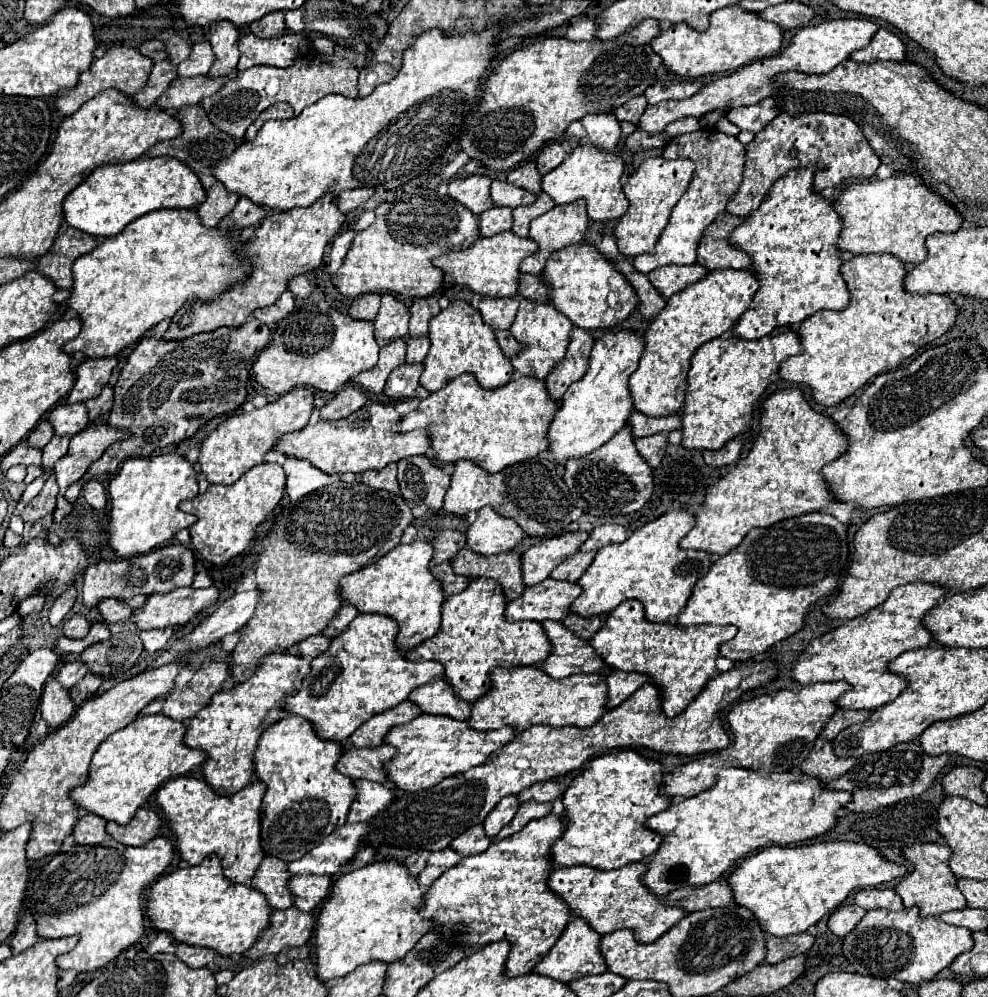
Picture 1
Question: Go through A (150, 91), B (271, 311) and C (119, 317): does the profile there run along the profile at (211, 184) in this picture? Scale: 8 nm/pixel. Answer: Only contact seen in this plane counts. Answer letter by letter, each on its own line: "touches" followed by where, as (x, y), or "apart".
A: apart
B: apart
C: touches (201, 221)

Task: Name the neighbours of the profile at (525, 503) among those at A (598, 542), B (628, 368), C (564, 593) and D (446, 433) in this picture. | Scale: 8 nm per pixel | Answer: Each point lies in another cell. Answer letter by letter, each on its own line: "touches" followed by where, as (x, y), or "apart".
A: apart
B: touches (556, 463)
C: apart
D: touches (489, 471)

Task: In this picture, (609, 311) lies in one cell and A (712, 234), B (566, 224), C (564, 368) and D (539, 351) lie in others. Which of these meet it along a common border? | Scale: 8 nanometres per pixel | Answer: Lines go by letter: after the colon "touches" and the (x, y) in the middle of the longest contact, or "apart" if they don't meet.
A: apart
B: touches (557, 251)
C: touches (581, 327)
D: touches (561, 312)

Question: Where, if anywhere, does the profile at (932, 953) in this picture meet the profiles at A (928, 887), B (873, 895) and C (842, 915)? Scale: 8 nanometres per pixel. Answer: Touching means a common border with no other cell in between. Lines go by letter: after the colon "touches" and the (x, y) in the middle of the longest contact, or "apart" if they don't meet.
A: touches (919, 912)
B: touches (885, 909)
C: touches (856, 926)

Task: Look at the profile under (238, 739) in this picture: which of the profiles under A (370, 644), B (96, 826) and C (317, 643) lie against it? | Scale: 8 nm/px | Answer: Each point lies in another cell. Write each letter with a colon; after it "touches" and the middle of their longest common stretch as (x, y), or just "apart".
A: touches (300, 686)
B: apart
C: touches (305, 655)

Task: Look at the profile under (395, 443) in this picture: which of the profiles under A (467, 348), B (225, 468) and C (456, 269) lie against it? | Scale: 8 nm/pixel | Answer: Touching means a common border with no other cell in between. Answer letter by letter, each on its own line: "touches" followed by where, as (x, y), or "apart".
A: apart
B: touches (290, 432)
C: apart

